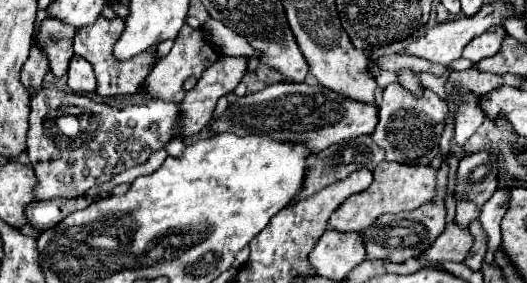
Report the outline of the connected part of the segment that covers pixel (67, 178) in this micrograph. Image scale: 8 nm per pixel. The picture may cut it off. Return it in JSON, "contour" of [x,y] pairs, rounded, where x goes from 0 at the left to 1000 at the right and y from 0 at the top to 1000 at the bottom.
{"contour":[[[101,307],[74,322],[70,336],[59,343],[59,406],[55,406],[55,470],[51,470],[51,548],[59,562],[59,583],[63,583],[66,625],[70,625],[70,647],[66,647],[66,710],[85,710],[85,703],[101,703],[101,696],[123,696],[123,703],[150,696],[165,668],[214,633],[222,611],[230,611],[230,604],[237,604],[245,590],[256,590],[264,576],[275,576],[279,555],[294,527],[306,527],[306,519],[313,519],[324,498],[324,484],[332,477],[332,428],[336,420],[340,420],[340,371],[336,364],[321,364],[321,357],[306,357],[306,350],[279,350],[279,357],[260,364],[260,371],[199,371],[199,364],[184,364],[184,357],[161,343],[161,336],[120,329],[120,322],[108,322]]]}

